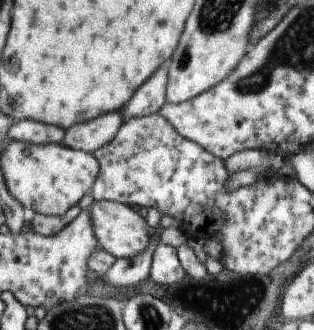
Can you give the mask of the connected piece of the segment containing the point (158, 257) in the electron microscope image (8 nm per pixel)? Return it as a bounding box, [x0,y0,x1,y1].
[148,241,186,286]

